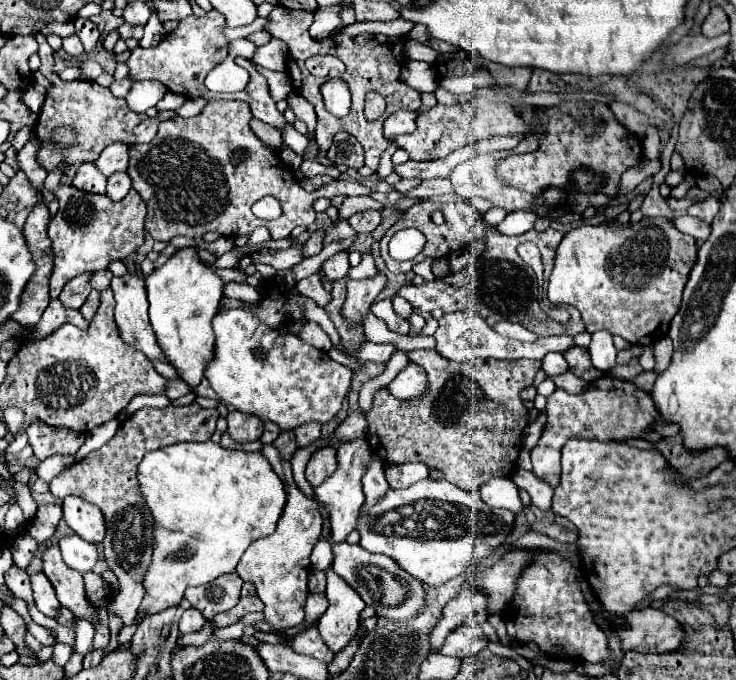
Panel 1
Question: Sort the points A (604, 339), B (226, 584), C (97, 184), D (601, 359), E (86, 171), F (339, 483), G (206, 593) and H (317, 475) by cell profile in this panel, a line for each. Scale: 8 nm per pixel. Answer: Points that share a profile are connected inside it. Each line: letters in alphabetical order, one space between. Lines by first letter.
A D
B G
C E
F
H

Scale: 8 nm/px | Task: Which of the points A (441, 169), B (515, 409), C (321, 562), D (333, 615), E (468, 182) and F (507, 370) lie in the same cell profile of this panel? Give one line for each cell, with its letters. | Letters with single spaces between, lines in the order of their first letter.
A
B F
C
D
E

